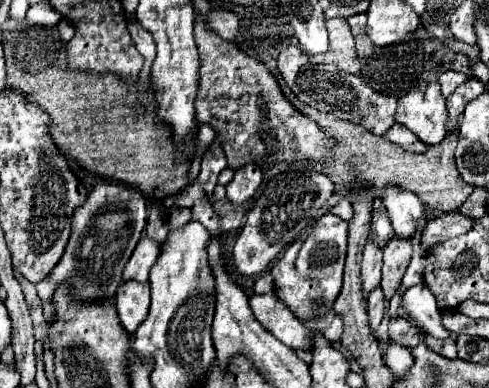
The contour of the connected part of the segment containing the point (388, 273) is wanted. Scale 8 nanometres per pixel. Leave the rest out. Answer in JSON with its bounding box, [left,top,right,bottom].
[382,236,412,298]

